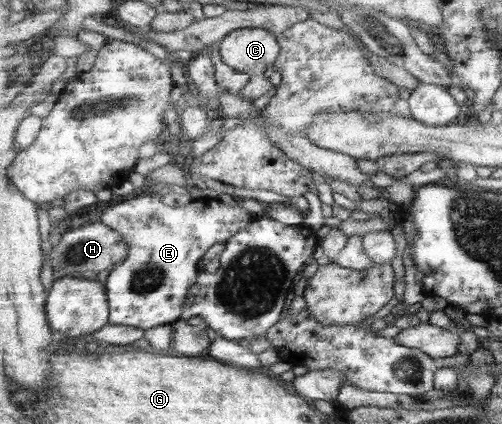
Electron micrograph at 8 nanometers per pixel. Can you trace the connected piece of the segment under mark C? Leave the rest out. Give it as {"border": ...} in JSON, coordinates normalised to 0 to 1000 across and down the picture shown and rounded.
{"border":[[[474,68],[434,106],[446,146],[470,167],[498,177],[536,170],[560,123],[552,85],[532,68]]]}

